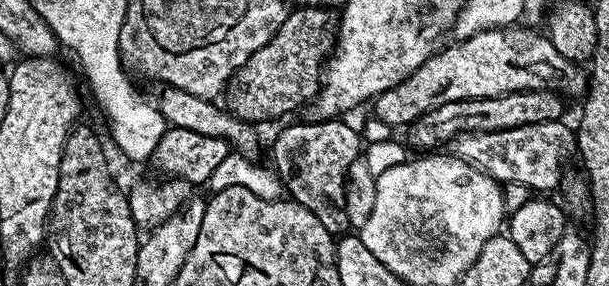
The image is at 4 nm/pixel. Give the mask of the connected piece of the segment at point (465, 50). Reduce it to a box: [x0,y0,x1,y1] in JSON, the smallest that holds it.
[373,28,589,127]

